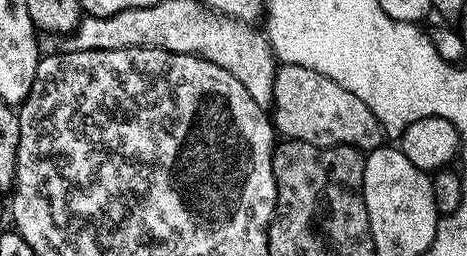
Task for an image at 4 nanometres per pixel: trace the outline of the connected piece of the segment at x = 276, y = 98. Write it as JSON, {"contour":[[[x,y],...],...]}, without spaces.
{"contour":[[[280,63],[276,67],[269,115],[280,137],[300,140],[318,148],[347,144],[351,148],[370,150],[384,143],[383,124],[375,117],[373,110],[369,110],[369,106],[357,98],[357,94],[349,94],[345,86],[305,66]]]}

